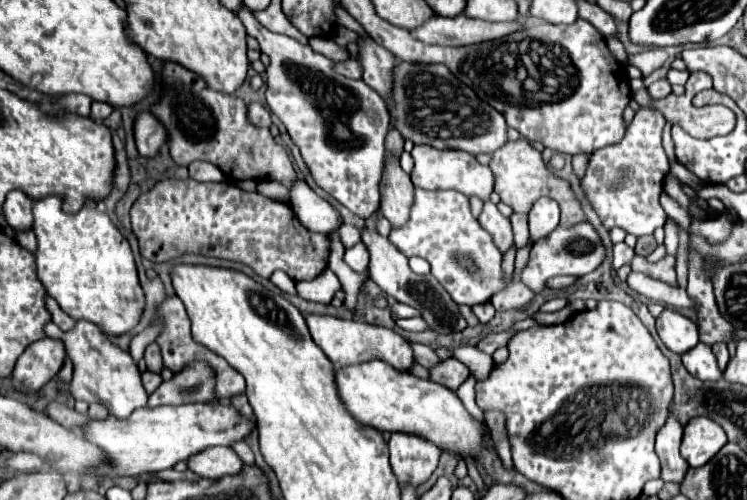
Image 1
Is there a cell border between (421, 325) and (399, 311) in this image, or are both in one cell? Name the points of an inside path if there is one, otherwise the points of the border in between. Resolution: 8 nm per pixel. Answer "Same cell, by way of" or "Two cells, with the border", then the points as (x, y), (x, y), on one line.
Two cells, with the border (395, 320), (421, 317)

